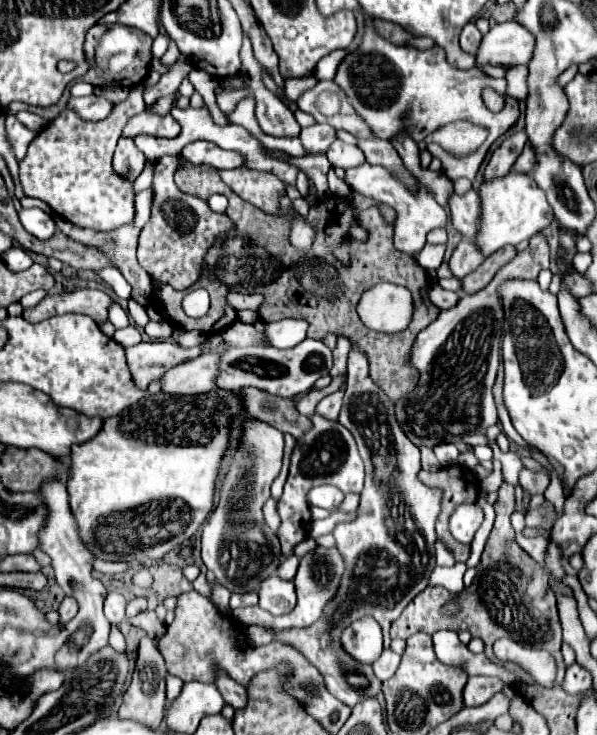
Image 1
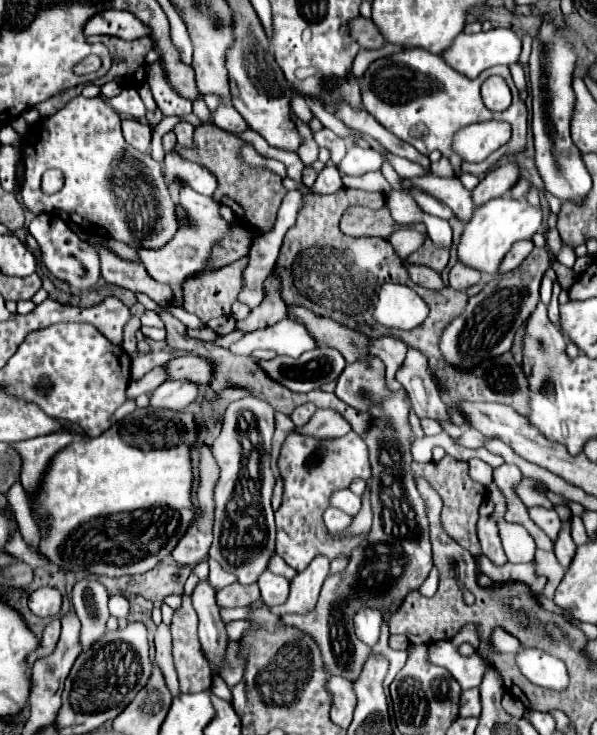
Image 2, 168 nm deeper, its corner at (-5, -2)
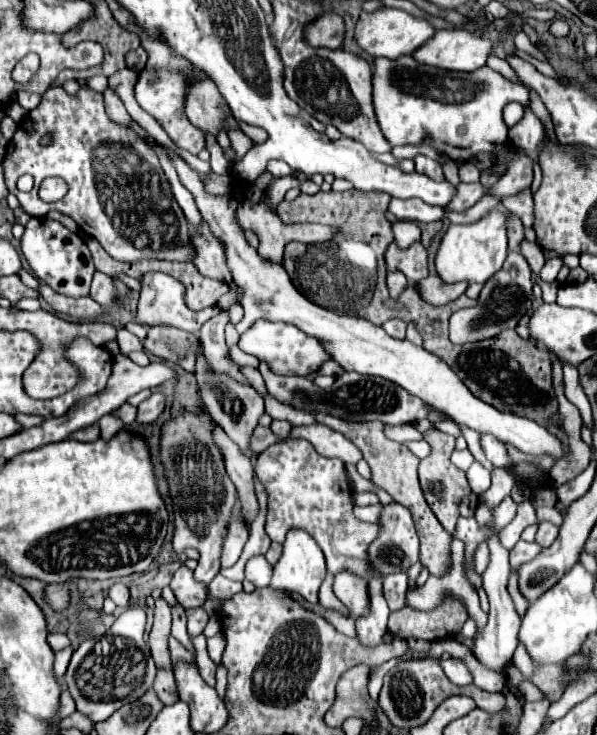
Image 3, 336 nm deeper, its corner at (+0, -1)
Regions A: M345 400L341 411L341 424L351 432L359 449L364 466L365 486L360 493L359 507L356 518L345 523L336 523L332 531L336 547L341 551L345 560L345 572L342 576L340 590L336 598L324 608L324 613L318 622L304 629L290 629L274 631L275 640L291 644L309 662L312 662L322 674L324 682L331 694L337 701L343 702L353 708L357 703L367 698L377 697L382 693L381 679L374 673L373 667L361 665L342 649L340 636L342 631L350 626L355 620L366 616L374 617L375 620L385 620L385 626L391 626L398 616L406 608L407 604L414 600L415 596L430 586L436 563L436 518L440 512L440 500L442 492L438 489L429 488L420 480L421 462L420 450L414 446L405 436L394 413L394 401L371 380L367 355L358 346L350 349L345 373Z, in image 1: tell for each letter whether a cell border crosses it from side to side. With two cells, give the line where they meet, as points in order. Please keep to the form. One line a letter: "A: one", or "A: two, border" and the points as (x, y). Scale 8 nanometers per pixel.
A: one

